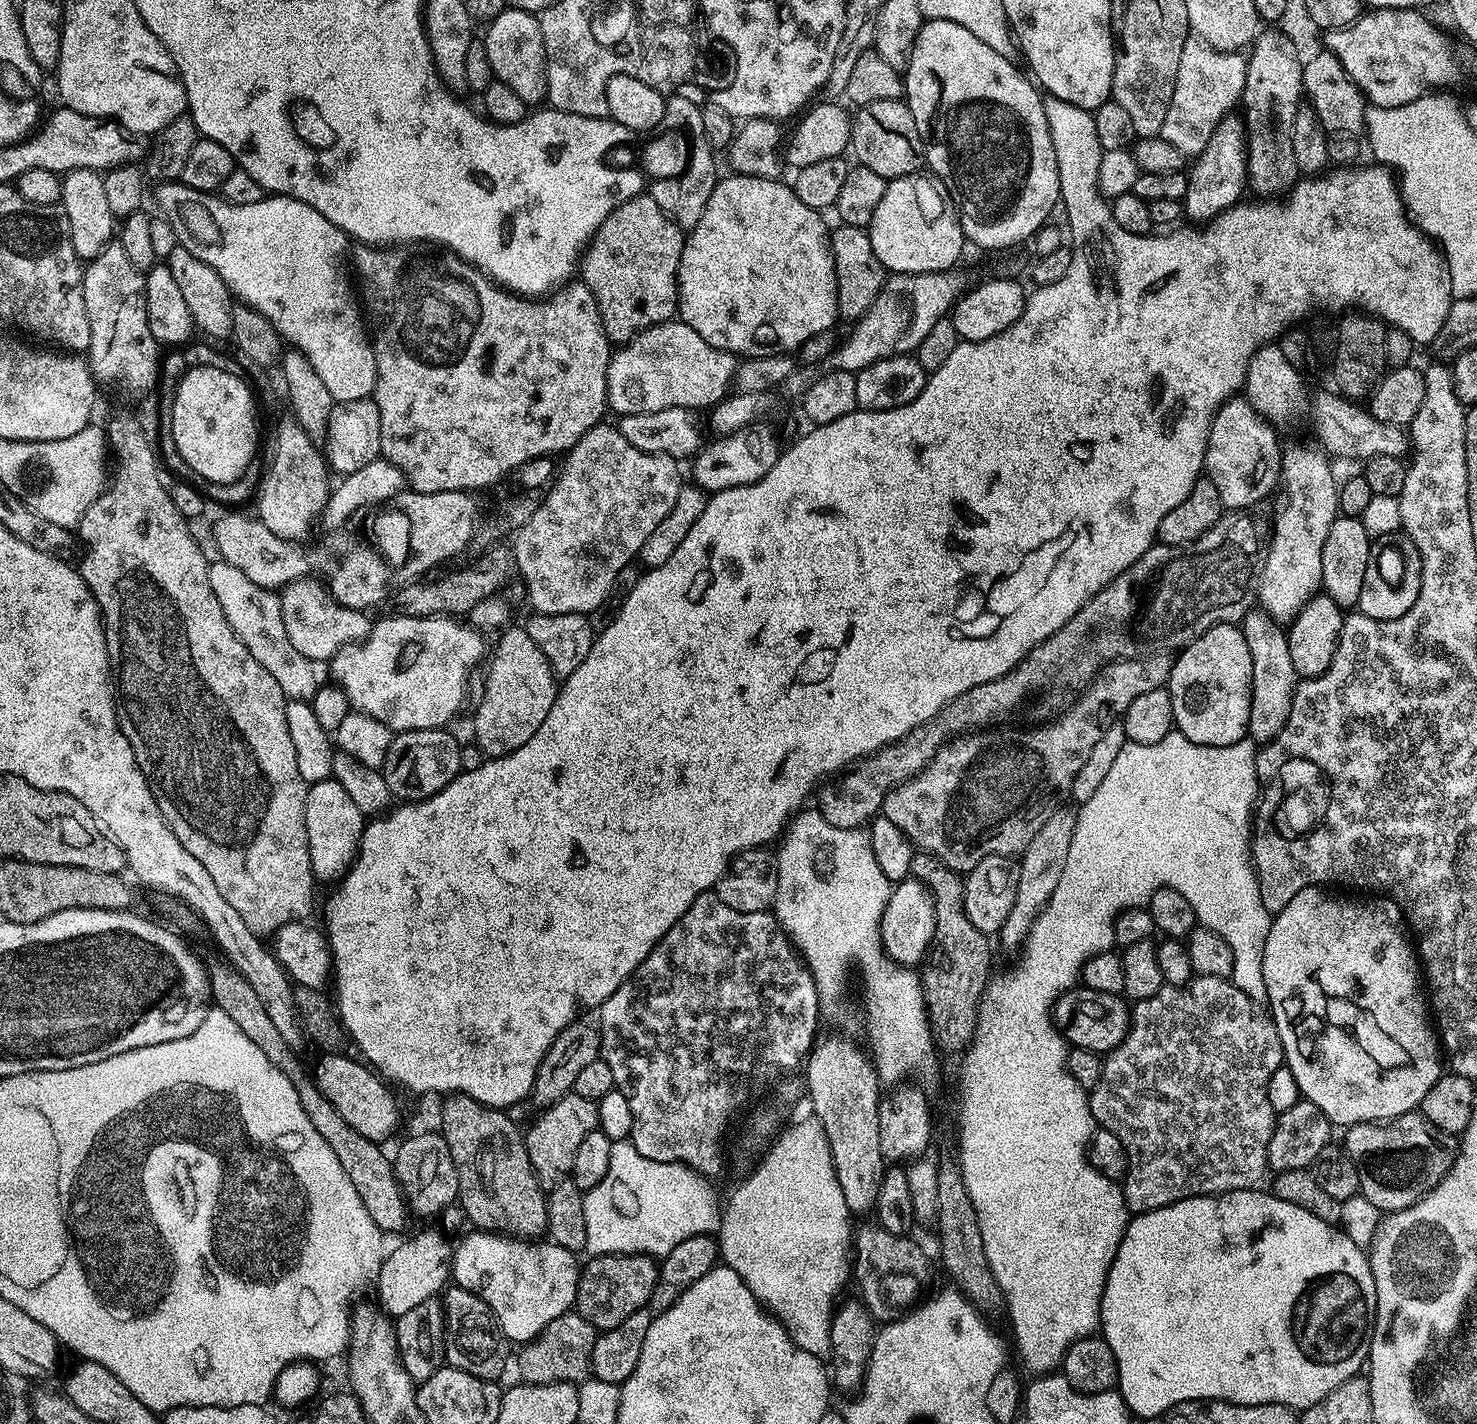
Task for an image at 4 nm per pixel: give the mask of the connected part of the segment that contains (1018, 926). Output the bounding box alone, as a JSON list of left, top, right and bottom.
[998,806,1076,945]

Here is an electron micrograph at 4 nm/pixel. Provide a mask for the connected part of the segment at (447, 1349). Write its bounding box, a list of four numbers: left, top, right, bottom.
[443,1286,508,1382]

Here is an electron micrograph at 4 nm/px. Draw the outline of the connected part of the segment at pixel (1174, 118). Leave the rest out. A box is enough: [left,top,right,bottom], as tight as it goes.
[1160,38,1247,158]

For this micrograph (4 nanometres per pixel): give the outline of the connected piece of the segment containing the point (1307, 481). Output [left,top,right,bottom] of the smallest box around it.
[1258,448,1340,622]

